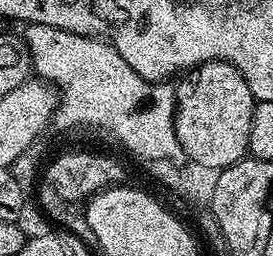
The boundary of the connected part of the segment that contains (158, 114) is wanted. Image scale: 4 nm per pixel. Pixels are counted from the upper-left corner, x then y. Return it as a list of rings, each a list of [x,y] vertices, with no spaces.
[[[27,23],[23,27],[22,37],[30,48],[32,68],[37,79],[50,82],[56,88],[58,101],[54,115],[55,125],[64,130],[75,126],[101,126],[109,130],[130,153],[141,158],[141,163],[152,160],[170,160],[174,165],[185,165],[186,159],[182,144],[178,144],[176,135],[176,88],[175,85],[163,82],[148,82],[118,52],[112,43],[103,38],[91,38],[62,28],[50,28],[50,24]]]

